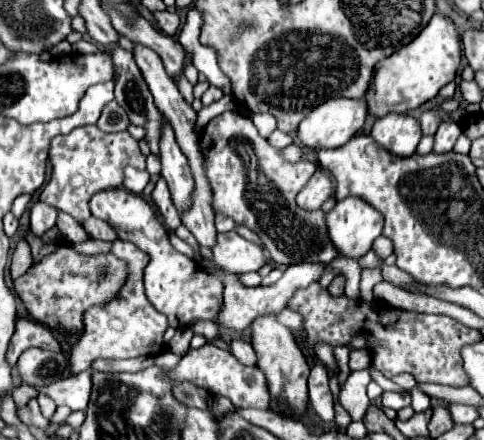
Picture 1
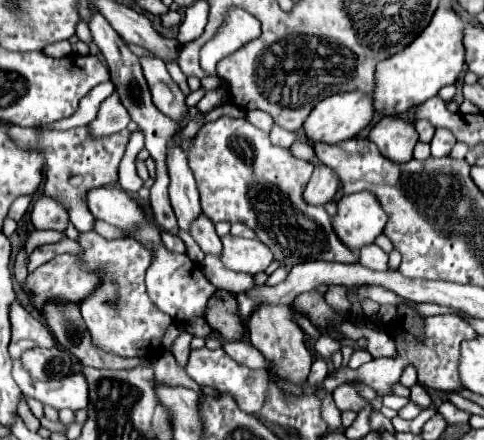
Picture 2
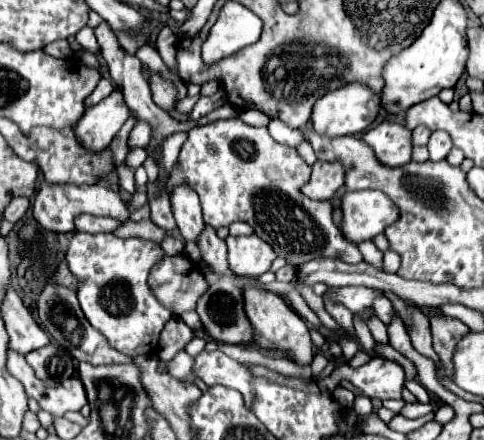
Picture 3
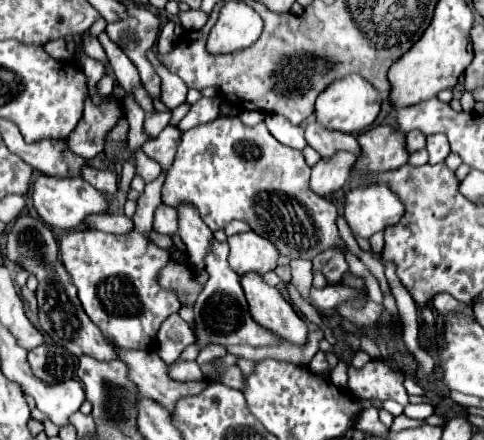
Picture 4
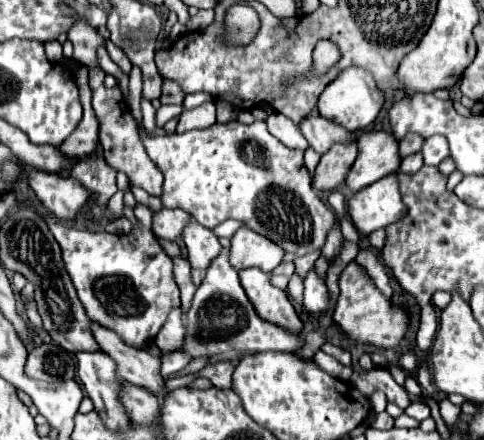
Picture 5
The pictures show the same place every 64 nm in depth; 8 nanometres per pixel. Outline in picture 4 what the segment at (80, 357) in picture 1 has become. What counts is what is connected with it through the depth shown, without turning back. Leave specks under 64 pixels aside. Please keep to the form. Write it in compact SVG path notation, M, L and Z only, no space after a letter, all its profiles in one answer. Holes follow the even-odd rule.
M166 126L156 140L150 140L142 146L142 150L150 158L160 162L164 172L154 182L146 184L144 194L138 198L136 214L132 216L134 230L130 234L116 236L116 234L106 234L100 230L68 230L68 232L62 232L62 236L58 236L62 262L68 274L72 276L74 286L78 288L78 298L84 306L84 312L104 334L112 336L120 348L154 350L160 324L172 312L180 310L180 300L176 292L166 290L158 284L160 270L170 262L170 254L158 248L150 240L152 216L158 204L162 202L160 190L162 190L164 174L166 174L166 168L172 164L180 136L182 132L178 128Z

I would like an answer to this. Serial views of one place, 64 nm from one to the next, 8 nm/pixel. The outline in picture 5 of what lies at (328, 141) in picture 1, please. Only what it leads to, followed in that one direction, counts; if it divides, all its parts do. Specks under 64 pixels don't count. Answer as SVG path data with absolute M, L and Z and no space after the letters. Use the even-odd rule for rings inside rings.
M350 66L346 68L344 72L340 72L328 86L326 90L320 94L320 100L318 100L318 112L344 126L346 130L350 132L356 132L356 130L362 130L366 128L368 124L372 124L378 116L378 112L382 110L382 104L384 104L384 94L382 90L376 86L374 82L374 76L364 70L364 68L358 68L358 66Z

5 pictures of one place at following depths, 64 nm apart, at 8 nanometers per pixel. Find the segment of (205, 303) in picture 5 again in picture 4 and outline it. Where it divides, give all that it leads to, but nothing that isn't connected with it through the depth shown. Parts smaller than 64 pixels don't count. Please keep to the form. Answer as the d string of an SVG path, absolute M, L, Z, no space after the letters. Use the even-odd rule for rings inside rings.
M216 242L216 248L206 256L206 272L208 272L208 282L204 284L200 296L194 302L194 342L200 348L206 348L210 342L220 344L220 346L232 346L232 344L250 344L250 346L276 346L282 344L280 336L274 332L268 332L264 326L260 326L252 316L250 308L244 296L244 290L240 286L240 276L228 266L228 244Z

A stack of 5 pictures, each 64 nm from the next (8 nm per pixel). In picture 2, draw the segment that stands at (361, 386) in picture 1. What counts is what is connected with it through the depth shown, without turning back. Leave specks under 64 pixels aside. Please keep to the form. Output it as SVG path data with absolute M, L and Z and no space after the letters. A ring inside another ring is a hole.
M342 384L342 386L338 386L338 388L332 392L332 396L334 396L334 402L336 402L336 406L338 406L340 410L354 410L354 412L358 412L358 410L366 404L366 400L358 396L358 392L354 390L352 384Z

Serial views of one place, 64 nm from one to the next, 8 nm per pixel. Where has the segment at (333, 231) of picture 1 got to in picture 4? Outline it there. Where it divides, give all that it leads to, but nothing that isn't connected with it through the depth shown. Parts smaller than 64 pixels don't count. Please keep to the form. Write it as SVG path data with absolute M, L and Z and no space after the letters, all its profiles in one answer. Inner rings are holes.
M384 182L358 186L346 194L344 218L354 234L370 238L386 226L396 224L404 214L404 204Z

